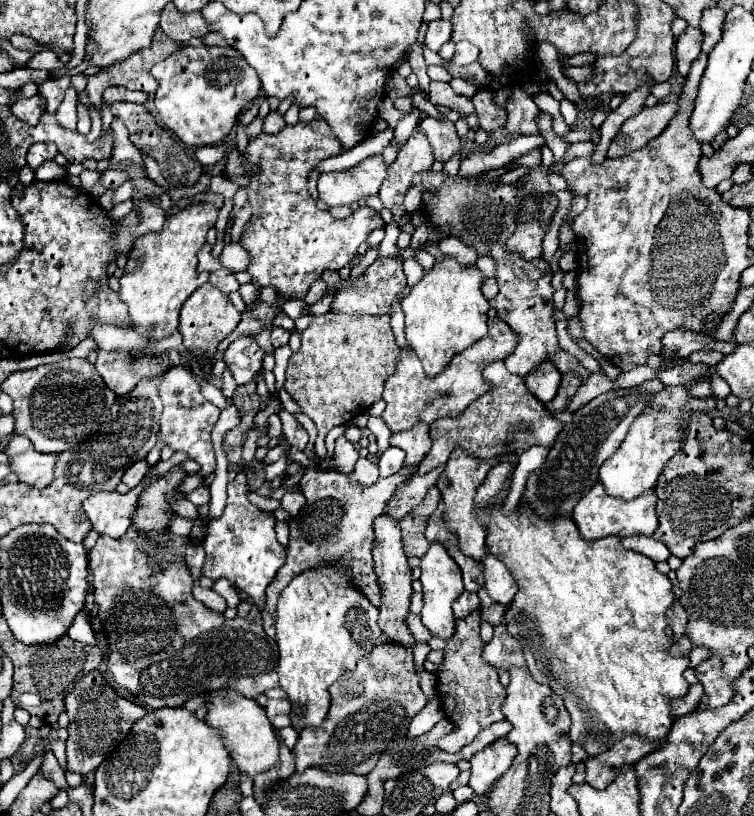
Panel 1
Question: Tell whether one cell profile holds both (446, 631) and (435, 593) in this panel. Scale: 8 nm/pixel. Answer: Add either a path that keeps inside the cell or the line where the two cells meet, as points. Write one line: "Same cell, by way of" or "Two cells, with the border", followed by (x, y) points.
Same cell, by way of (447, 631)

